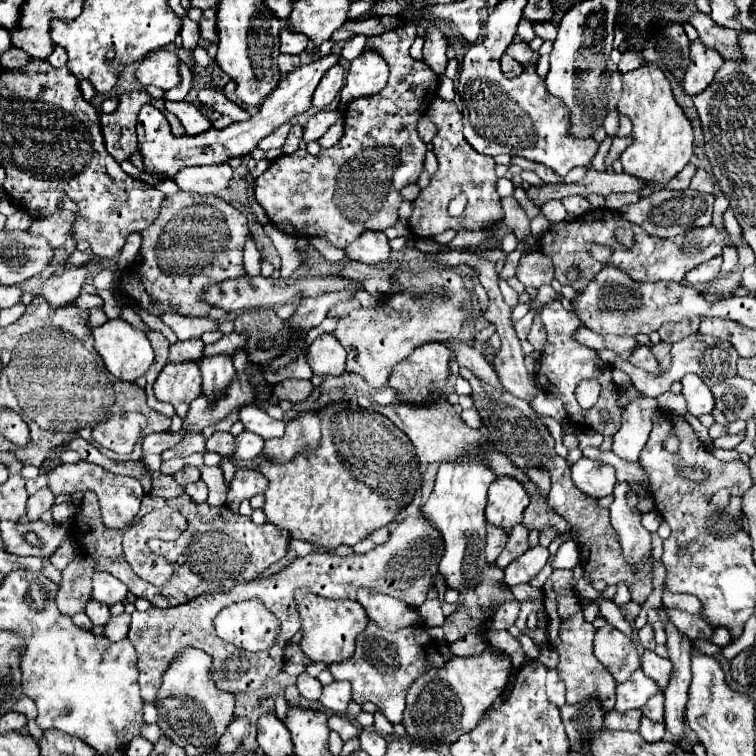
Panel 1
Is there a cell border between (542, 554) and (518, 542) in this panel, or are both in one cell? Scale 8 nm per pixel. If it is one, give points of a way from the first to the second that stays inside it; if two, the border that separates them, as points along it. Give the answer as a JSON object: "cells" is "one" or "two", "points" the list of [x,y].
{"cells":"two","points":[[503,569],[507,568],[514,560],[516,560],[516,558],[522,556],[522,554],[525,554],[531,548]]}

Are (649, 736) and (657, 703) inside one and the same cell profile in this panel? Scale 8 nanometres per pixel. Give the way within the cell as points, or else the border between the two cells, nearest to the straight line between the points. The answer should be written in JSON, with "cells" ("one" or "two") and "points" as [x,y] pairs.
{"cells":"two","points":[[643,717],[649,718],[654,722],[663,722]]}

